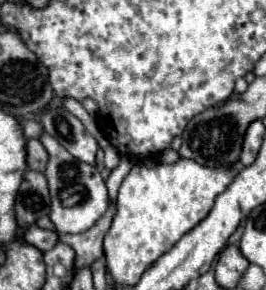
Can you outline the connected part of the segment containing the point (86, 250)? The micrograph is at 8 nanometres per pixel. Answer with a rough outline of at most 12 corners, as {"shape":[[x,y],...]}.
{"shape":[[116,207],[88,231],[60,235],[76,253],[72,273],[102,257],[102,239]]}

